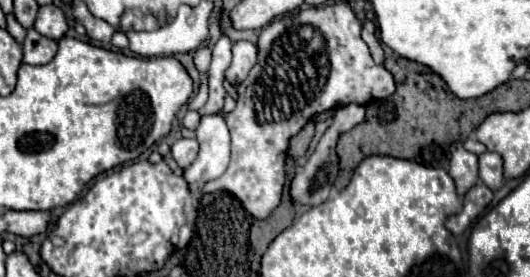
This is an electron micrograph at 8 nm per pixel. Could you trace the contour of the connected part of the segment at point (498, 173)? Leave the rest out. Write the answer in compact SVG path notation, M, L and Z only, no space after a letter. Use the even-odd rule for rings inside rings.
M497 153L479 155L479 179L497 191L503 185L503 159Z

